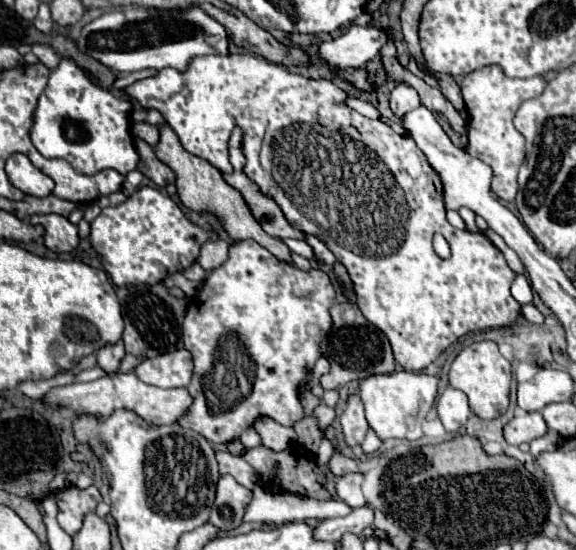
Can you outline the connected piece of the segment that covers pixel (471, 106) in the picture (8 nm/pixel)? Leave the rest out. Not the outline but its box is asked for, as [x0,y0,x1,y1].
[460,65,546,201]

